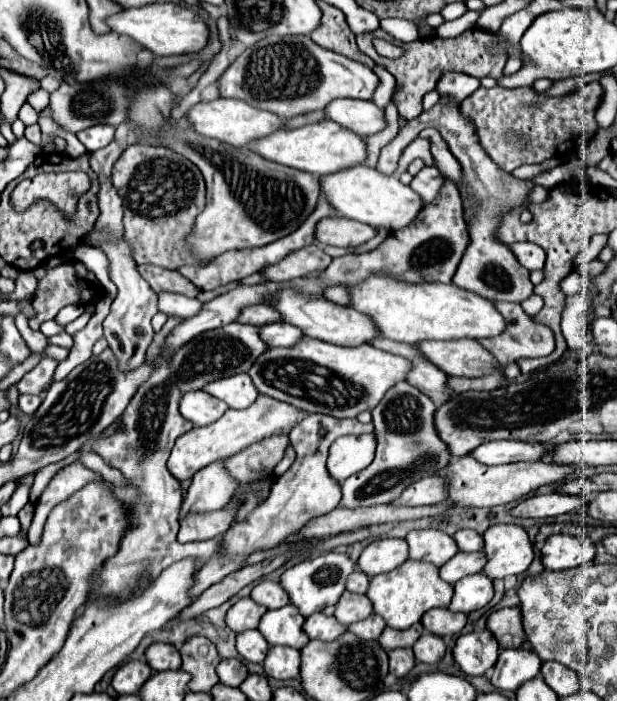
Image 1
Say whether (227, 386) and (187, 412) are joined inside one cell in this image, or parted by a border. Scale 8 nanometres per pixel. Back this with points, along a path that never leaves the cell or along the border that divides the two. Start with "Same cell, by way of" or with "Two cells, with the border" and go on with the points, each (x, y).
Two cells, with the border (202, 390), (205, 391), (208, 395), (212, 395), (212, 397), (215, 397), (216, 399), (223, 401), (229, 408)

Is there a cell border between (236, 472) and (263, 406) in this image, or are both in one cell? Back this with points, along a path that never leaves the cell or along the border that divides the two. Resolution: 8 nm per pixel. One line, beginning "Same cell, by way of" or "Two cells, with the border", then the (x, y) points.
Two cells, with the border (225, 460), (232, 455), (237, 455), (240, 451), (245, 451), (254, 443), (274, 435), (288, 434)

